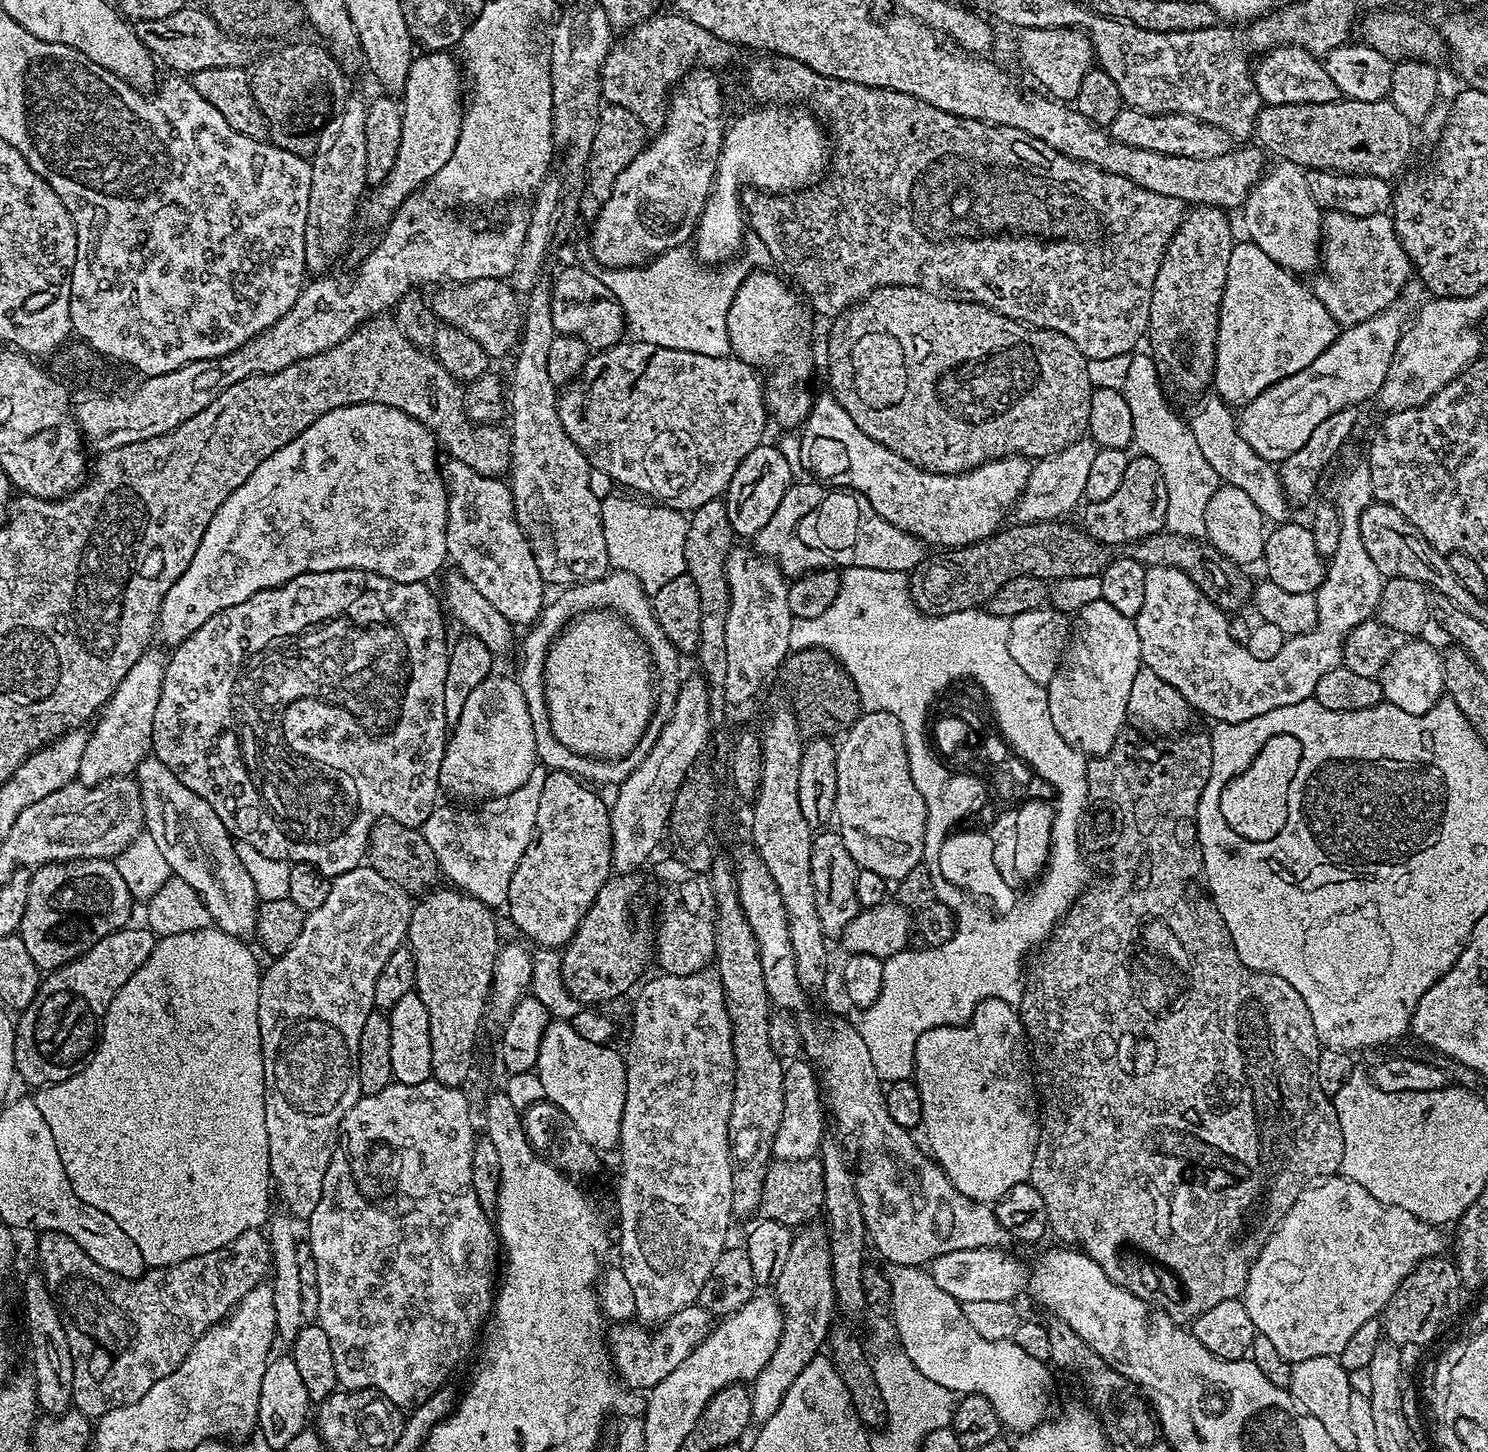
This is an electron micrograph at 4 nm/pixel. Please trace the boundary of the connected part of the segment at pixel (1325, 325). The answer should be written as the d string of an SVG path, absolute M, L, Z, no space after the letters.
M1243 243L1232 245L1216 338L1214 391L1229 406L1246 405L1272 383L1305 370L1334 342L1338 333L1338 325L1334 318L1330 318L1330 310L1318 302L1307 283L1299 284L1293 273L1281 264L1275 264L1257 244Z

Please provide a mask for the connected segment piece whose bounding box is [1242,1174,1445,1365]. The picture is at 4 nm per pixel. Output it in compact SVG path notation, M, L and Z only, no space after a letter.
M1337 1174L1321 1179L1319 1182L1313 1182L1304 1189L1294 1206L1290 1206L1288 1213L1280 1219L1280 1224L1268 1237L1268 1241L1262 1246L1262 1250L1256 1255L1256 1261L1250 1266L1248 1271L1248 1281L1244 1286L1243 1301L1246 1310L1250 1310L1250 1322L1254 1322L1259 1335L1270 1338L1270 1342L1278 1349L1278 1354L1286 1358L1289 1364L1294 1365L1302 1362L1306 1358L1318 1358L1319 1356L1339 1357L1339 1354L1350 1342L1354 1333L1364 1325L1365 1322L1377 1319L1383 1313L1385 1306L1390 1302L1390 1298L1396 1292L1397 1286L1412 1273L1412 1269L1419 1266L1426 1258L1439 1256L1445 1250L1444 1240L1440 1237L1441 1229L1439 1227L1426 1223L1425 1220L1419 1220L1414 1214L1410 1214L1401 1208L1392 1208L1389 1204L1378 1202L1370 1190L1358 1186L1358 1182L1349 1180L1343 1174Z

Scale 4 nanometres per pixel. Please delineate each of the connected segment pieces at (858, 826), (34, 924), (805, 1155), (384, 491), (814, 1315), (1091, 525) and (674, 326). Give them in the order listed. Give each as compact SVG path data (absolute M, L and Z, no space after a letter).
M871 711L856 717L848 731L843 733L841 740L844 741L839 741L836 749L838 788L834 824L846 850L850 850L854 862L860 868L874 870L874 874L886 882L899 882L923 861L928 807L914 786L914 778L910 778L910 762L898 718L889 712Z
M111 859L107 860L65 860L59 864L42 864L32 872L32 881L30 882L29 898L26 901L25 914L18 935L22 938L22 942L26 942L26 950L30 954L30 958L34 958L36 967L45 973L53 972L56 968L66 966L70 962L74 962L82 954L86 954L86 950L90 950L90 946L94 946L94 942L98 942L102 938L106 938L108 932L117 932L120 928L129 927L132 916L132 906L134 899L127 888L126 882L123 881L122 874L116 869L115 863Z
M799 1058L784 1070L784 1105L778 1130L772 1135L771 1155L777 1160L798 1162L815 1157L820 1143L826 1139L826 1104L822 1099L822 1086L817 1071L807 1059Z
M355 404L322 414L322 418L318 418L309 428L302 430L302 434L298 434L298 438L294 438L286 446L282 446L282 450L270 454L270 458L266 458L266 462L262 462L262 466L258 466L258 470L254 470L254 474L250 474L250 478L246 478L246 482L242 482L242 486L238 486L238 490L234 490L234 494L230 494L230 498L226 498L226 502L218 510L218 514L214 514L206 534L198 546L198 554L194 554L194 562L190 562L186 574L182 574L182 578L178 578L178 582L174 582L174 586L170 588L162 602L160 616L156 619L155 639L157 641L160 639L162 643L168 644L167 646L178 645L186 638L190 638L190 634L194 634L194 630L198 630L198 626L202 626L202 622L206 622L214 614L218 614L230 606L238 606L238 602L246 602L246 598L250 598L262 590L277 588L290 578L307 572L366 570L374 574L382 574L382 578L390 578L394 582L422 584L431 581L431 576L448 560L446 550L448 490L438 460L436 464L436 452L438 453L438 441L432 431L422 422L410 418L397 408L381 404Z
M812 1226L801 1227L793 1235L790 1254L774 1285L782 1327L779 1329L776 1349L770 1362L766 1362L762 1374L758 1374L750 1384L752 1418L757 1425L764 1424L779 1410L786 1390L794 1386L794 1378L802 1374L804 1367L823 1349L820 1348L823 1344L825 1347L833 1327L832 1314L836 1314L838 1310L836 1295L832 1289L832 1249L828 1246L827 1231L823 1227L808 1227Z
M1143 454L1133 455L1128 461L1126 472L1122 474L1122 482L1119 483L1118 490L1114 490L1114 494L1110 494L1110 498L1102 502L1085 503L1083 508L1084 531L1090 538L1094 538L1105 546L1113 546L1112 544L1131 546L1138 540L1153 536L1155 532L1163 532L1165 531L1167 490L1162 470L1159 469L1154 458Z
M677 246L643 267L601 271L600 281L622 306L626 332L632 340L670 350L690 350L690 354L729 355L728 307L732 305L733 289L730 284L728 288L722 273L701 266L691 251L684 251L688 250Z

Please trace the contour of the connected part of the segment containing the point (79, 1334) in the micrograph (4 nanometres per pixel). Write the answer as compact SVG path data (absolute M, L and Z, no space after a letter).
M257 1230L238 1234L238 1238L234 1238L234 1242L226 1242L226 1246L222 1246L218 1250L210 1250L210 1254L198 1254L194 1258L186 1258L186 1262L178 1262L165 1268L148 1268L138 1279L127 1280L98 1266L98 1262L94 1262L94 1258L90 1258L90 1254L86 1254L86 1250L82 1250L82 1246L78 1246L78 1242L74 1242L66 1234L42 1232L39 1233L37 1240L40 1240L36 1244L36 1256L40 1259L38 1268L43 1275L44 1284L55 1298L57 1308L60 1309L62 1326L66 1330L66 1342L70 1342L70 1358L74 1362L71 1407L89 1418L102 1417L110 1410L118 1410L118 1406L130 1406L130 1402L138 1402L138 1398L142 1398L142 1394L146 1394L146 1390L150 1390L150 1386L154 1386L154 1382L162 1382L162 1378L169 1376L184 1361L186 1354L190 1354L194 1342L198 1342L198 1338L202 1338L202 1334L206 1334L213 1326L226 1319L232 1313L232 1309L240 1305L242 1298L246 1298L246 1294L250 1294L250 1290L254 1290L254 1286L262 1283L269 1275L272 1262L269 1237L263 1231Z

